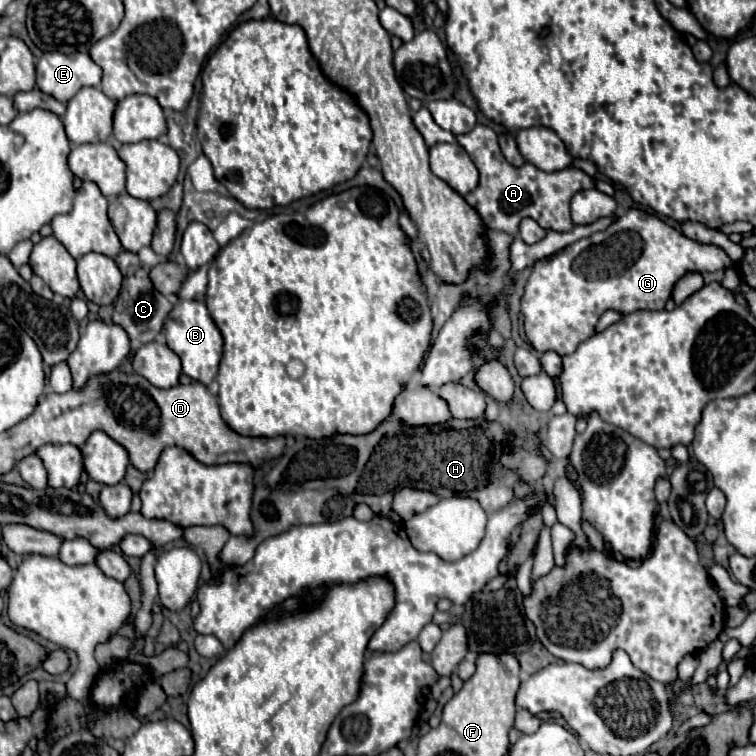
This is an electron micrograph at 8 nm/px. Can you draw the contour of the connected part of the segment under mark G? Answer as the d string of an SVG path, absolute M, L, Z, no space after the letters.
M630 208L620 214L618 220L604 232L596 232L590 238L576 240L568 248L534 264L522 296L526 338L540 354L550 350L558 356L572 354L580 346L580 342L596 334L598 318L606 310L616 310L620 314L630 314L636 310L664 310L666 300L670 298L672 288L680 276L684 276L686 272L716 272L730 266L732 260L720 246L696 242L664 220L656 218L654 214L640 208Z

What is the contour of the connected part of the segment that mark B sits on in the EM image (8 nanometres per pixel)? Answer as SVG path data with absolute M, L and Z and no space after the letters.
M186 300L176 304L166 320L166 344L180 356L182 372L186 376L206 386L216 378L222 360L222 334L216 328L214 320L210 318L206 304L198 300Z

